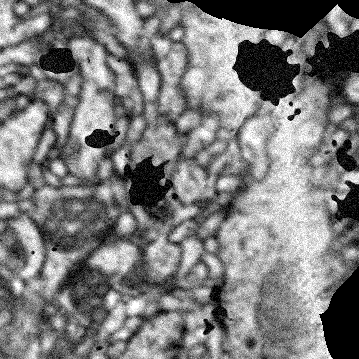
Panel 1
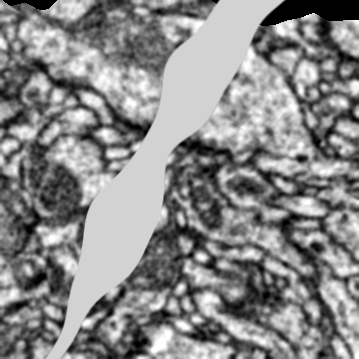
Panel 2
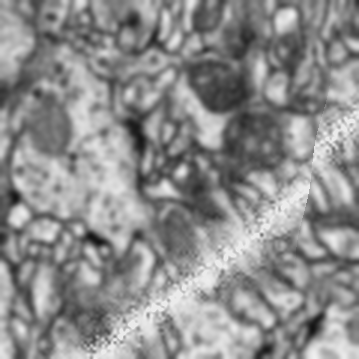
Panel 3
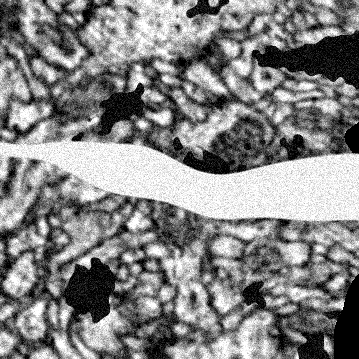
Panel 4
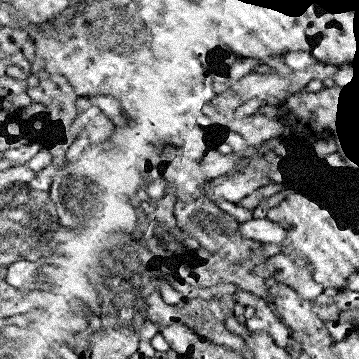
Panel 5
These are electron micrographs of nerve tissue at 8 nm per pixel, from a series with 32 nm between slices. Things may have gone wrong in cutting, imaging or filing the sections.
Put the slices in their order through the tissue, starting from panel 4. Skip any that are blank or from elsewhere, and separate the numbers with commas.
4, 3, 5, 2, 1

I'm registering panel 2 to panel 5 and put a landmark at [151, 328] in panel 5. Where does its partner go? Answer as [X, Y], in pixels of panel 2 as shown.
[181, 288]

